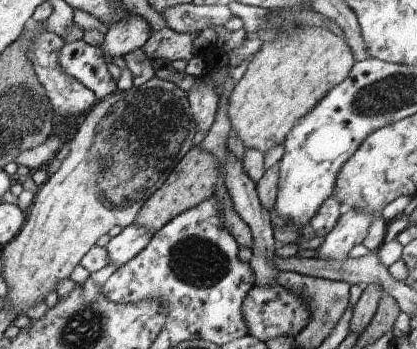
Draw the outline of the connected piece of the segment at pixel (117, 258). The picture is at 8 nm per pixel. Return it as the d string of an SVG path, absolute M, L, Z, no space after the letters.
M129 224L124 227L119 235L111 238L105 249L108 251L108 264L113 263L117 267L127 263L130 259L133 259L144 247L147 247L149 240L152 238L152 233L143 226L137 224Z

